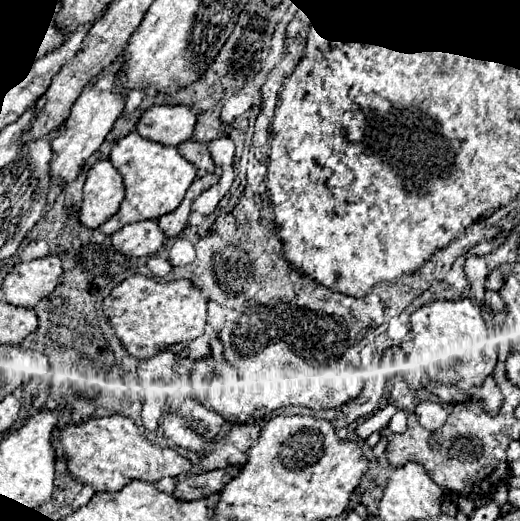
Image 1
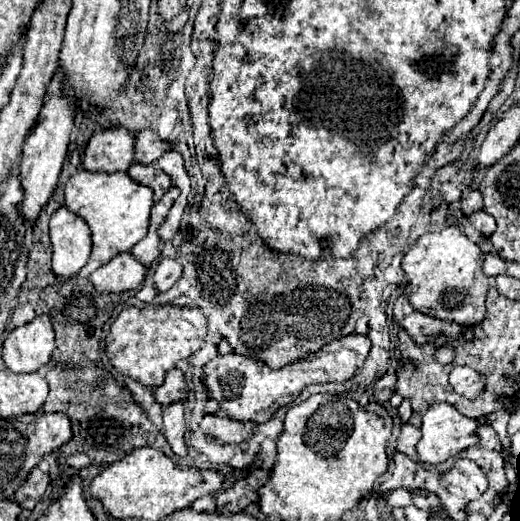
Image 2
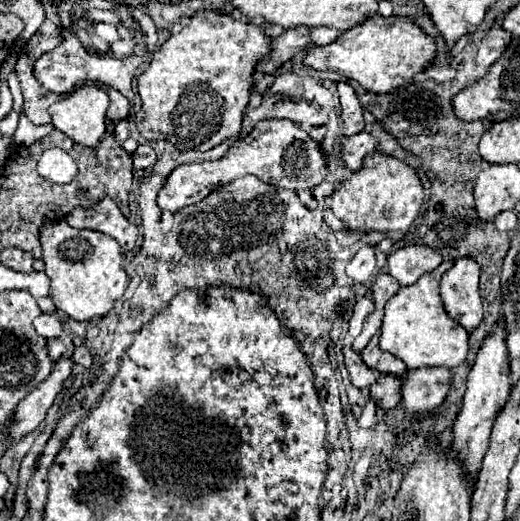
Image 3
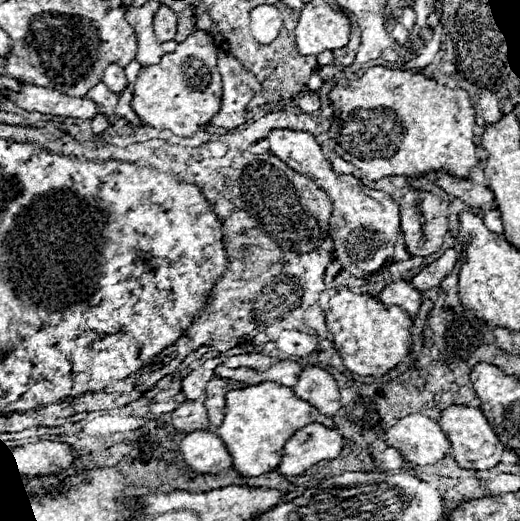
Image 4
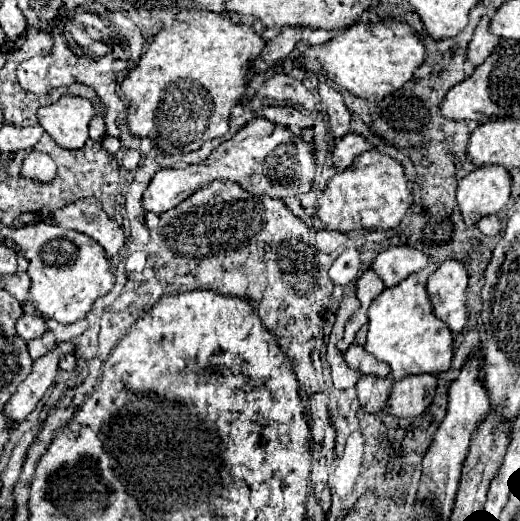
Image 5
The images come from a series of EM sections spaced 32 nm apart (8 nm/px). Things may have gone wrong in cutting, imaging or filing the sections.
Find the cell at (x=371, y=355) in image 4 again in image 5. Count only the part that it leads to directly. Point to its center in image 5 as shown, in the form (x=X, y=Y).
(x=373, y=194)

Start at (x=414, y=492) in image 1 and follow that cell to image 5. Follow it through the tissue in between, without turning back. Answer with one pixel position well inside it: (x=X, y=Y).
(x=67, y=123)

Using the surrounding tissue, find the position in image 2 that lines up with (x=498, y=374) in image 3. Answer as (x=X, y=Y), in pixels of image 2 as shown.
(x=35, y=163)

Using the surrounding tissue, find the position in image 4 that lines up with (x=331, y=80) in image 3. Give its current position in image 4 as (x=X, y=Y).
(x=452, y=243)

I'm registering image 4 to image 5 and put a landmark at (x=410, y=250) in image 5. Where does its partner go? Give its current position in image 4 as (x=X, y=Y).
(x=338, y=395)

